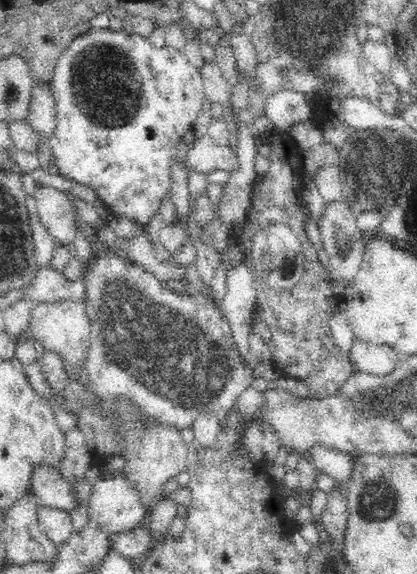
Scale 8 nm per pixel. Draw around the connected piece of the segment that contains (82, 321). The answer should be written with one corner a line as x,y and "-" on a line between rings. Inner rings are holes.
60,299
54,303
38,302
32,307
27,328
28,338
40,341
46,353
62,353
67,358
66,366
77,365
84,361
88,353
89,323
84,309
84,303
75,299

